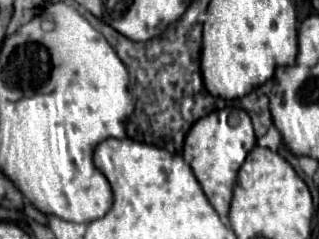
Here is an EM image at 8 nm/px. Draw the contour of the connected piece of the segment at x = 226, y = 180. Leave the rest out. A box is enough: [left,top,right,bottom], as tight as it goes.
[182,107,256,221]

